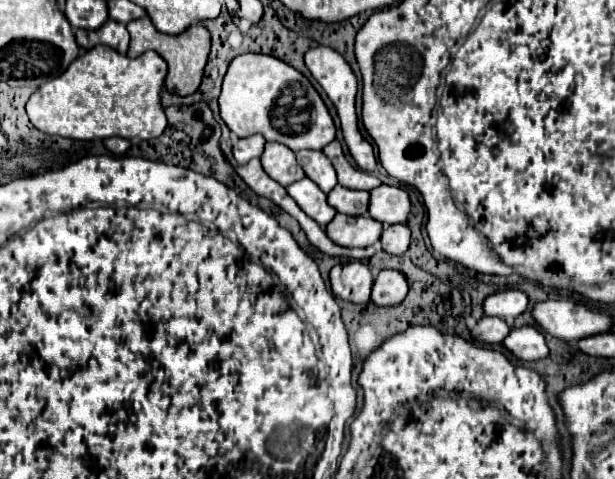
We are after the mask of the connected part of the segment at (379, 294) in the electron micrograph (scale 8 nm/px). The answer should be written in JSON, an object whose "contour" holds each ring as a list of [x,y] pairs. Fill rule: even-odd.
{"contour":[[[382,270],[372,288],[372,302],[378,306],[400,304],[408,294],[408,282],[398,270]]]}

